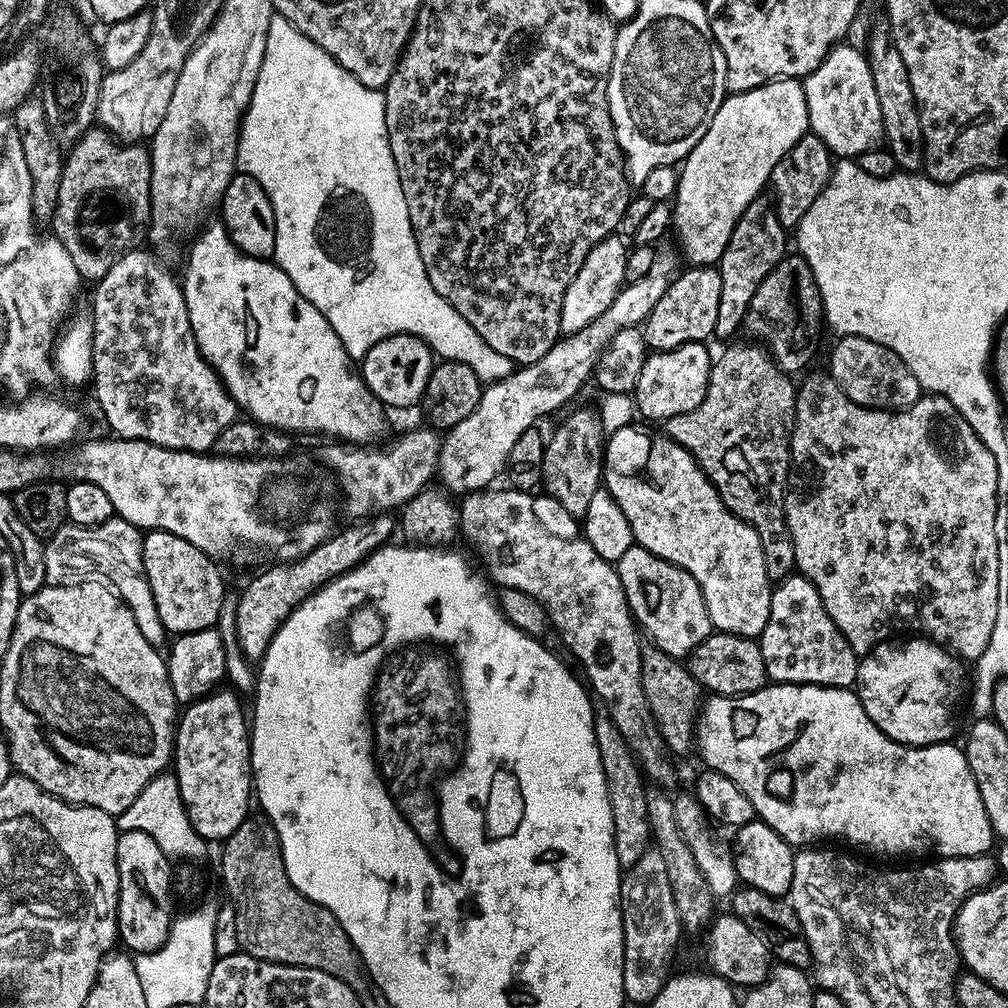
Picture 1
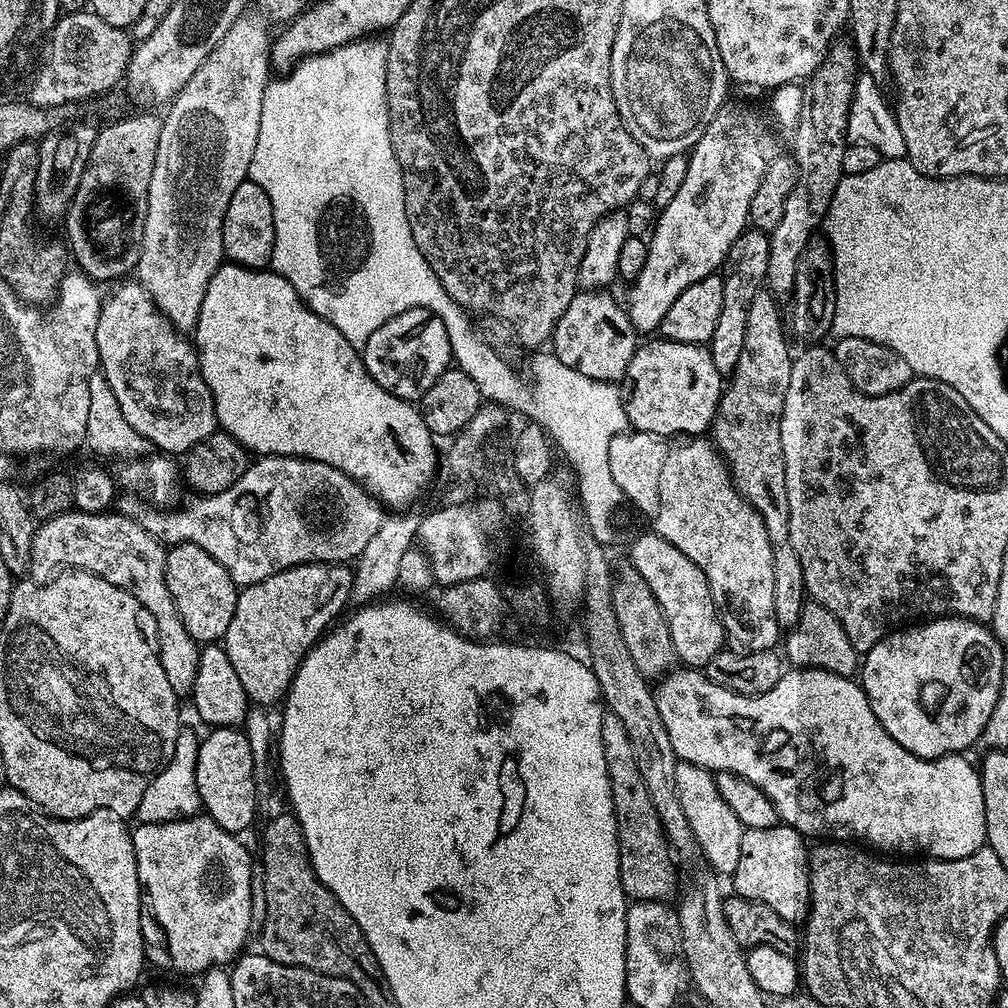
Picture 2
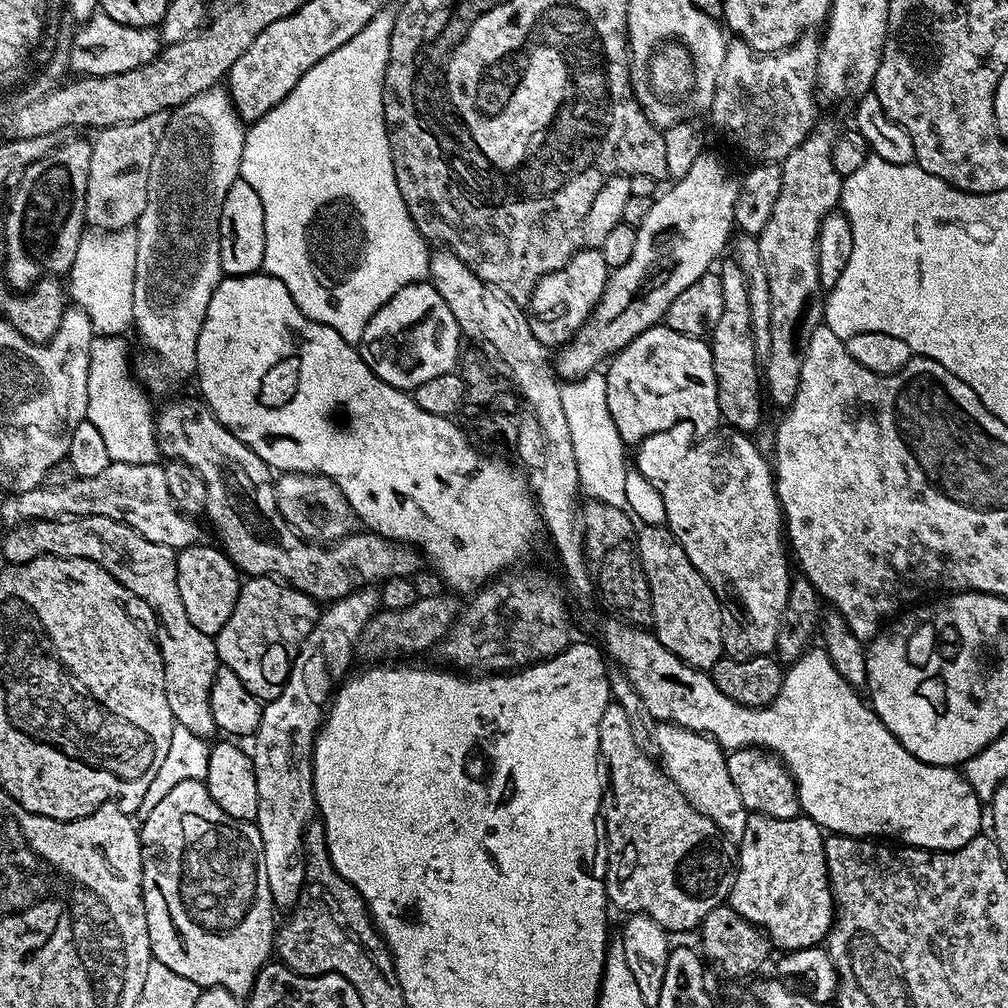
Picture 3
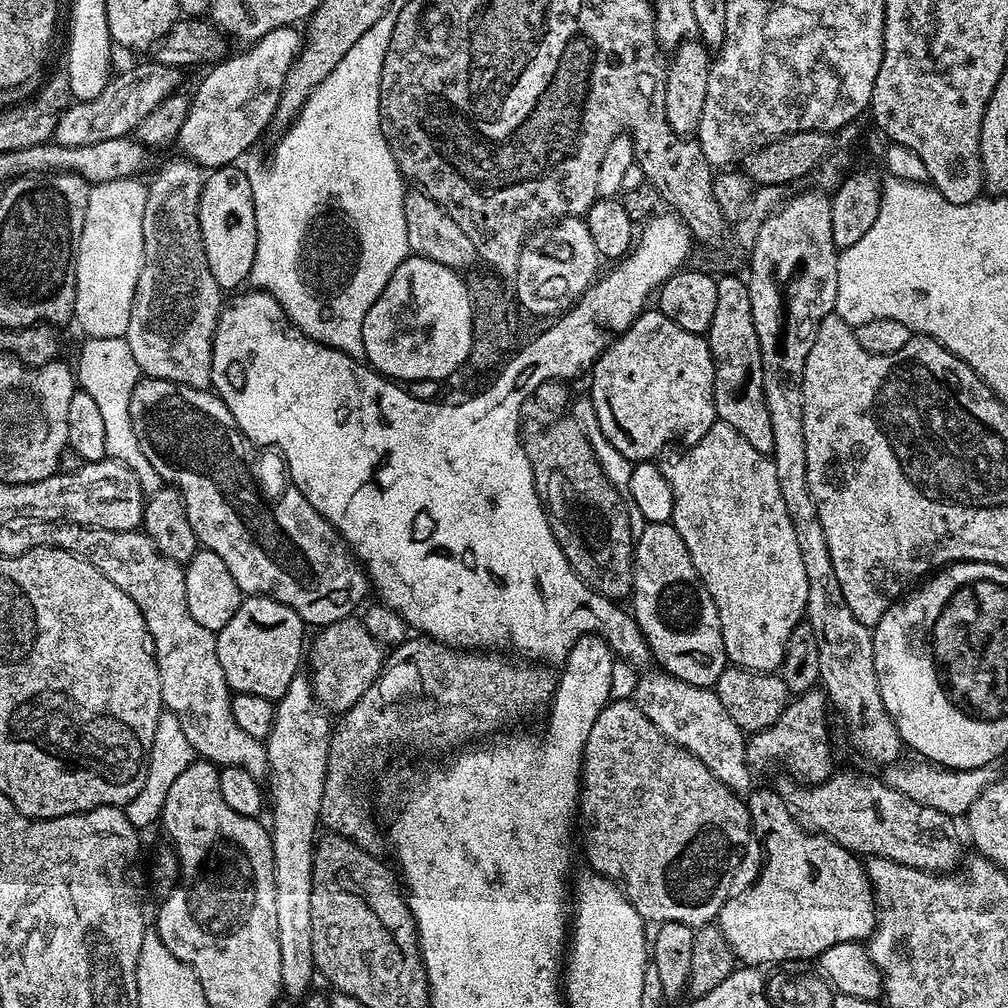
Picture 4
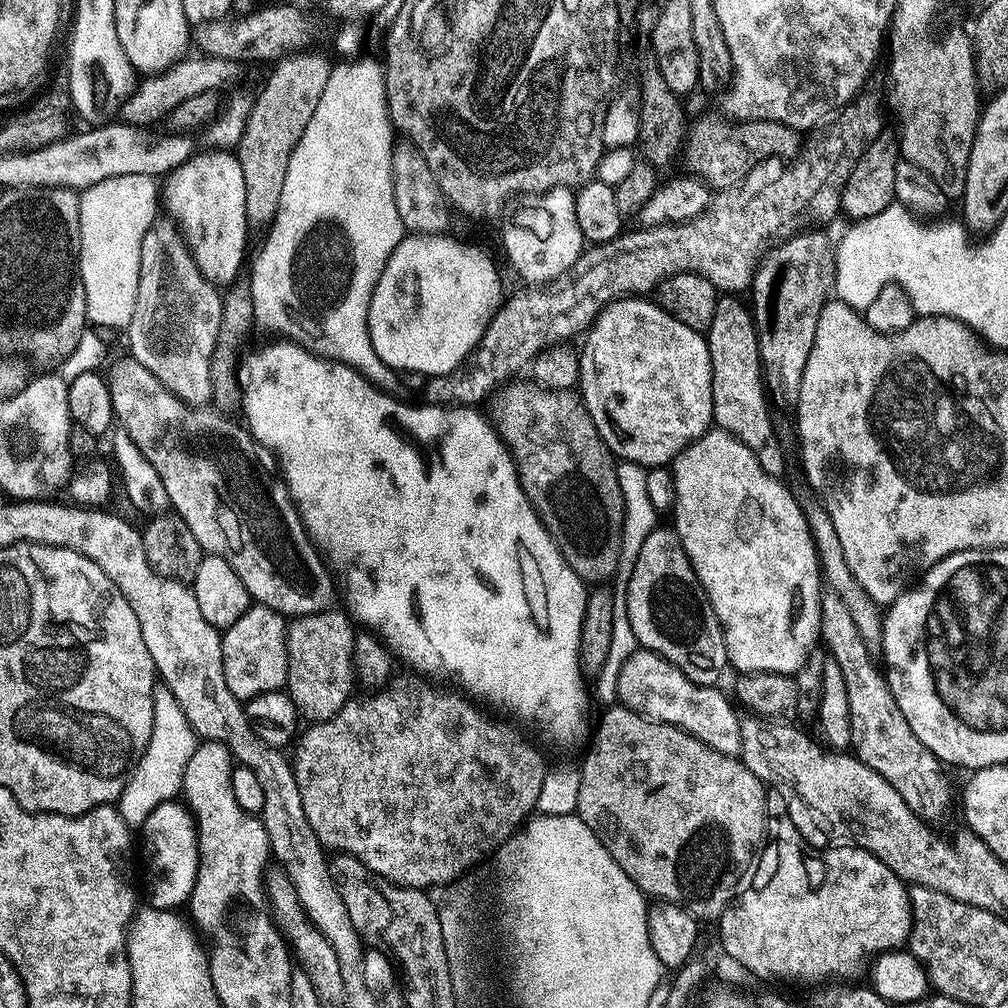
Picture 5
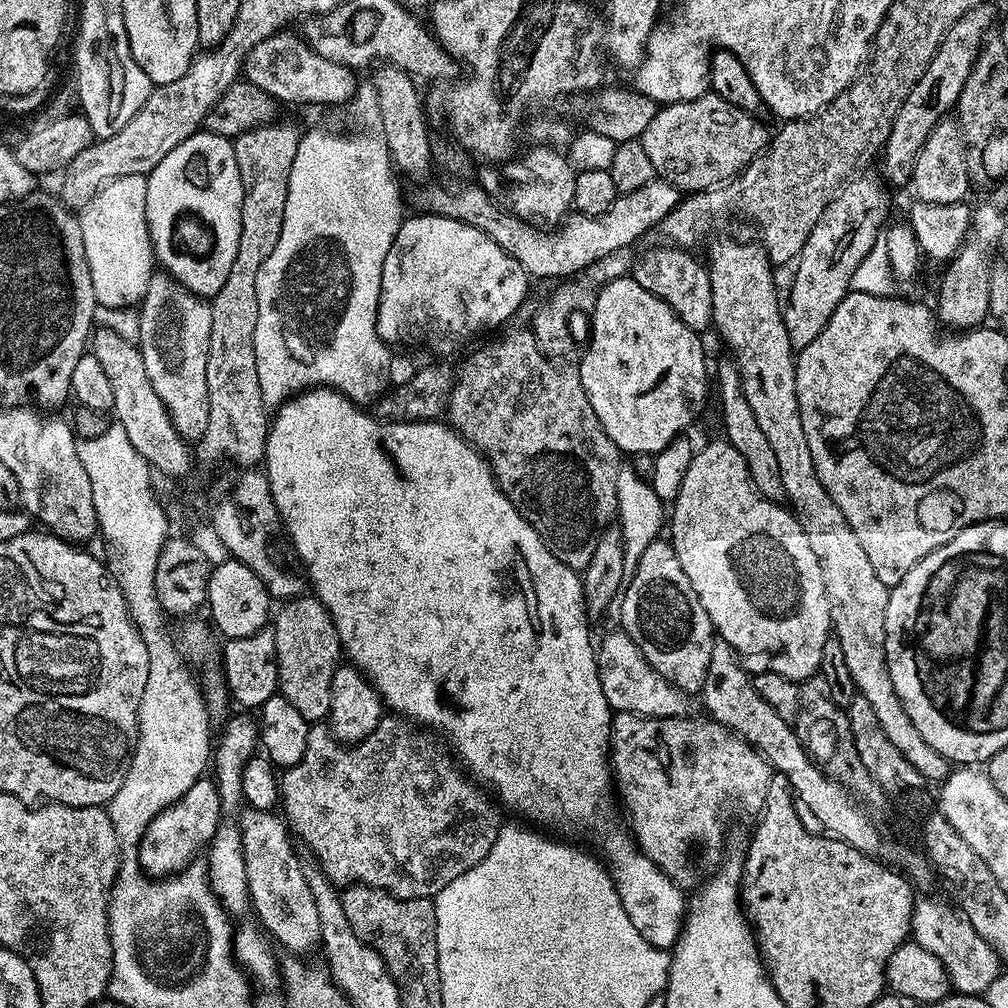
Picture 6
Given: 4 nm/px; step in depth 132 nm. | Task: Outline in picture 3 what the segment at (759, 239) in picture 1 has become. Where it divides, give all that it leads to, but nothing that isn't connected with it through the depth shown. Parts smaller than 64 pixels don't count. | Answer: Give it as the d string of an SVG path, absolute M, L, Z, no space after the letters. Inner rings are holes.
M731 258L719 265L718 275L722 282L722 314L718 317L718 326L714 326L710 333L712 361L718 386L718 410L721 421L729 429L752 434L761 427L759 424L764 420L766 400L762 395L762 368L758 360L756 364L758 353L750 326L746 278L742 278L742 270L738 270L735 260Z

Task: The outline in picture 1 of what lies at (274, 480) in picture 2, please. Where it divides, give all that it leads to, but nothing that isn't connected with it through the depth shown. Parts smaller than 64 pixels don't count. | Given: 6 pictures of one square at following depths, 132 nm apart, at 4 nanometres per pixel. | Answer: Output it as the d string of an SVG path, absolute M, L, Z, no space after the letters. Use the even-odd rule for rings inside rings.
M422 426L398 437L389 448L328 442L318 455L318 460L342 478L343 511L348 511L352 518L367 518L378 512L403 508L410 498L433 483L440 467L441 443L441 437L432 428Z

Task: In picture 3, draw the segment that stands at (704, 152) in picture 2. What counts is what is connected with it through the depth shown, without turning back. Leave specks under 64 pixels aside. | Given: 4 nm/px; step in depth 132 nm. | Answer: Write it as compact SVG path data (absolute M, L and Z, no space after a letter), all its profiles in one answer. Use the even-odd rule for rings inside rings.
M711 154L700 156L694 166L690 166L690 174L686 174L671 186L673 188L669 192L661 191L653 199L650 214L646 214L646 218L642 218L636 228L634 254L630 254L630 262L626 262L626 266L611 269L596 309L576 331L576 335L555 353L554 369L561 381L576 380L588 372L597 371L605 361L621 352L634 338L638 338L638 334L661 323L670 302L674 302L674 298L678 298L678 294L682 294L686 286L691 286L698 278L706 275L721 259L720 251L729 247L730 235L736 223L734 202L738 184L735 179L732 181L728 177L723 162Z

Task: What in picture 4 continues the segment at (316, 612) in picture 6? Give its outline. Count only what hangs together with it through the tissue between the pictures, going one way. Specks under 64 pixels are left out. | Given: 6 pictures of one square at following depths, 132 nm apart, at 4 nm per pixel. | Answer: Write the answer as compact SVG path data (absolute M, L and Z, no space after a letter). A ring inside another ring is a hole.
M355 615L347 616L345 620L339 620L333 624L325 624L319 629L316 637L310 640L310 656L312 652L312 672L310 679L312 689L316 695L316 701L319 702L324 711L329 714L343 714L370 690L370 686L380 677L382 669L386 664L386 652L382 645L372 637L370 630L366 630L363 619Z

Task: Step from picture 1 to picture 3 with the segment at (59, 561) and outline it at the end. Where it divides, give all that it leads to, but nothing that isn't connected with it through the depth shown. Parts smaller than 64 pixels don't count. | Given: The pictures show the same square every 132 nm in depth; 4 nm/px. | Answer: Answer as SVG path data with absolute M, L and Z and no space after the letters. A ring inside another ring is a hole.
M73 516L71 518L61 518L58 520L27 520L25 524L17 524L7 529L8 533L4 536L4 556L8 564L25 564L39 556L65 556L66 558L82 558L94 562L98 566L102 566L102 570L106 570L115 578L124 589L125 593L137 596L140 600L145 600L152 607L154 615L160 619L160 636L158 635L158 647L160 649L160 657L164 663L164 681L166 682L166 702L170 702L170 710L173 712L173 718L176 724L186 726L186 730L193 731L194 734L205 738L212 738L217 735L218 729L214 722L214 714L210 714L210 686L214 682L214 674L218 667L216 659L216 642L215 639L206 634L202 634L202 630L198 630L198 626L194 626L194 622L190 622L190 617L186 615L186 606L182 606L182 594L178 594L178 574L176 573L176 552L170 546L158 546L158 542L150 542L146 538L142 538L142 534L138 534L130 526L126 526L121 520L114 518L102 518L101 516Z

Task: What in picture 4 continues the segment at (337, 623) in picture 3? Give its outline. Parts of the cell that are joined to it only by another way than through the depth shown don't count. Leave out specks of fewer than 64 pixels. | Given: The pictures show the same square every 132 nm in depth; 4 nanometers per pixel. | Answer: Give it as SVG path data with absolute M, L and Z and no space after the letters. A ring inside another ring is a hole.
M297 674L290 682L286 694L281 700L275 701L276 713L274 714L274 726L270 726L270 734L264 744L268 755L268 775L266 777L266 792L270 797L270 812L272 808L272 824L270 823L270 835L272 838L272 861L274 862L274 907L278 917L278 951L282 953L282 990L288 996L303 998L309 995L312 979L317 979L318 973L314 962L314 942L310 935L312 923L310 922L310 890L312 889L312 853L318 839L318 825L320 824L320 807L322 806L322 794L324 793L324 779L326 778L326 766L328 765L328 737L330 735L330 716L324 711L324 707L316 701L316 695L312 689L311 679L307 675Z

